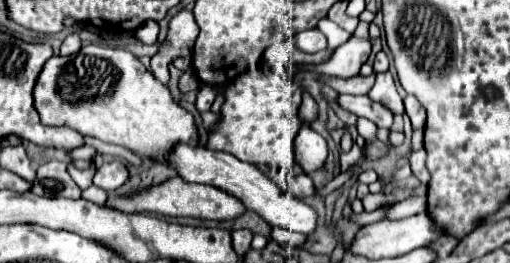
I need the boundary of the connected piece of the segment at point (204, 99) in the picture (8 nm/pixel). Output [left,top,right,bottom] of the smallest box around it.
[195,84,217,112]

